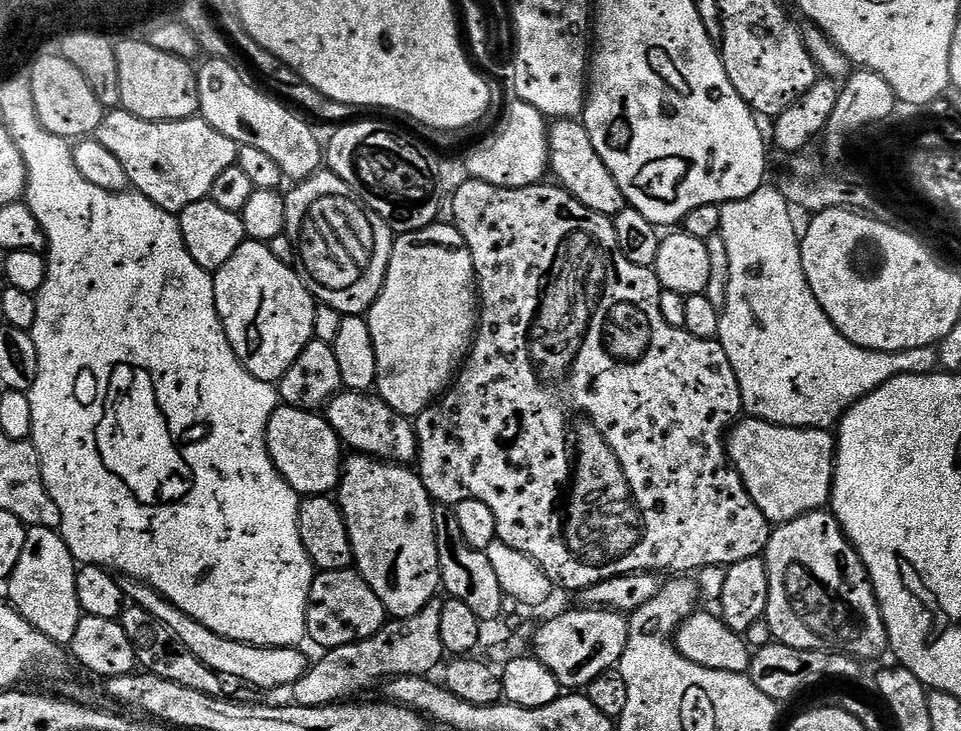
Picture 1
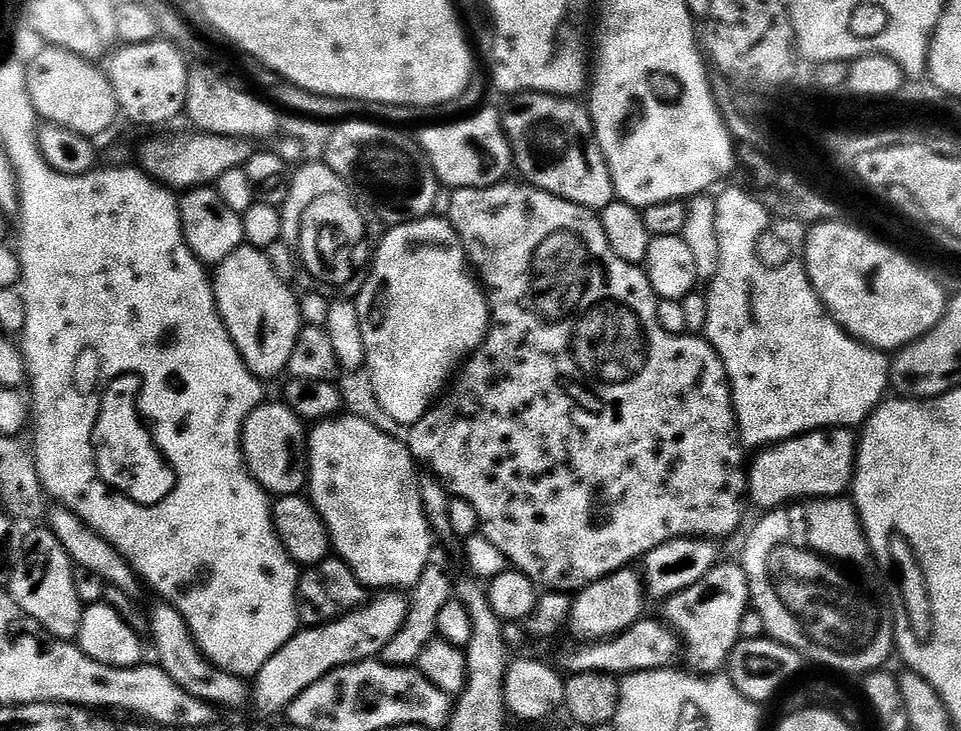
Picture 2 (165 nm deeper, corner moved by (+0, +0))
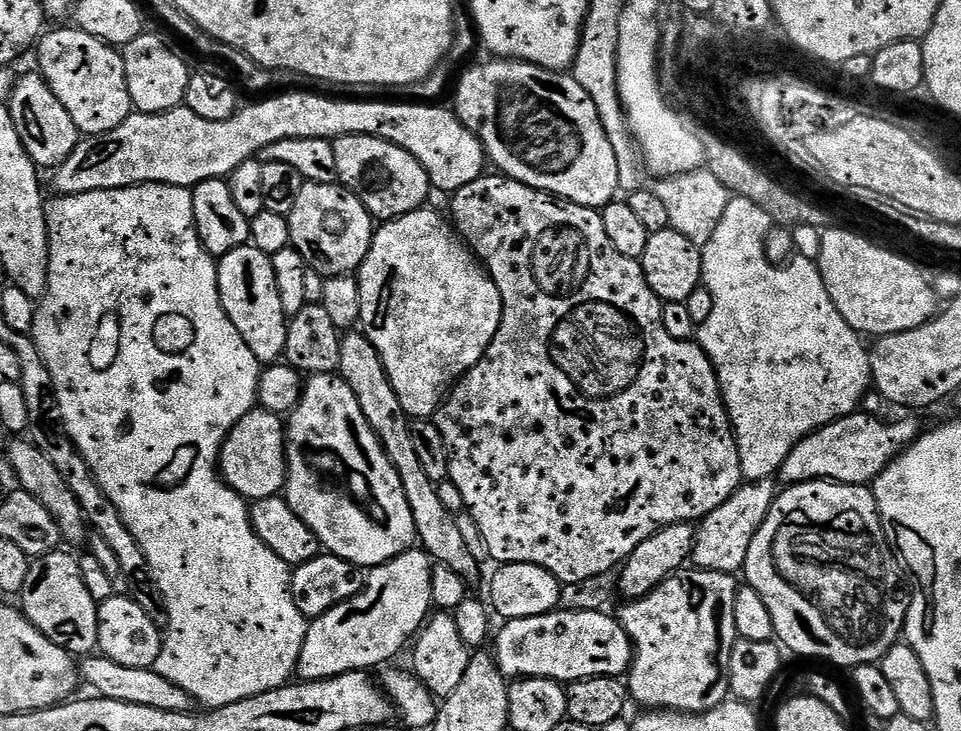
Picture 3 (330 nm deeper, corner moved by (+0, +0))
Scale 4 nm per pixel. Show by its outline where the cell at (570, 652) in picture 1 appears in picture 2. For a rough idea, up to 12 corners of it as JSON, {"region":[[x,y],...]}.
{"region":[[632,566],[579,589],[570,632],[611,640],[645,615]]}

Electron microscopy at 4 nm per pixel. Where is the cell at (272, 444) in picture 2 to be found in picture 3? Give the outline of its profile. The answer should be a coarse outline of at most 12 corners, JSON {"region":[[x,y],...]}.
{"region":[[247,412],[220,447],[226,482],[249,502],[281,495],[281,413]]}

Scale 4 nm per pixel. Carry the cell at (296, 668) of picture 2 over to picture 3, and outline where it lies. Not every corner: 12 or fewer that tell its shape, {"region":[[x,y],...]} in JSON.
{"region":[[413,546],[311,621],[295,675],[387,665],[433,611]]}

